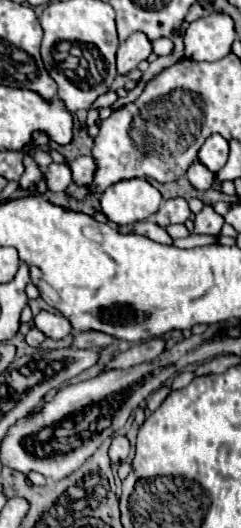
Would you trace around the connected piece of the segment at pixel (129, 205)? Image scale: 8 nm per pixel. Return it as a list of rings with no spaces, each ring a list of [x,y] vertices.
[[[128,179],[110,185],[100,195],[100,207],[106,217],[118,225],[130,225],[150,219],[162,203],[162,195],[146,179]]]

